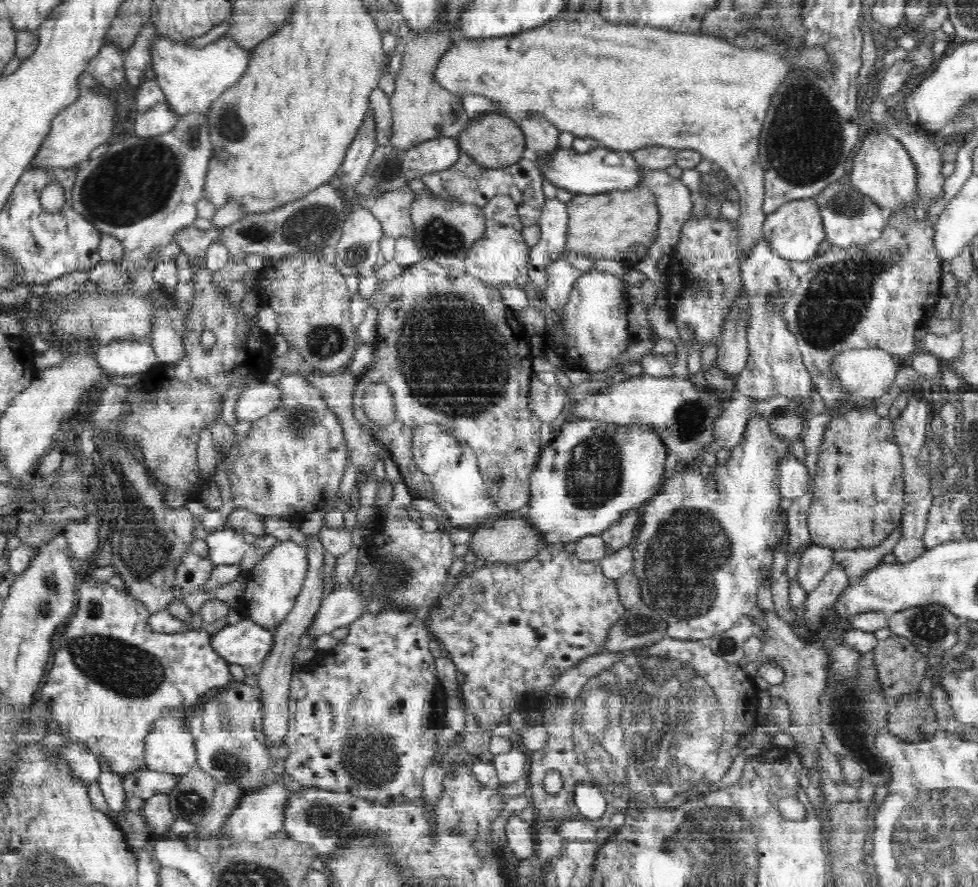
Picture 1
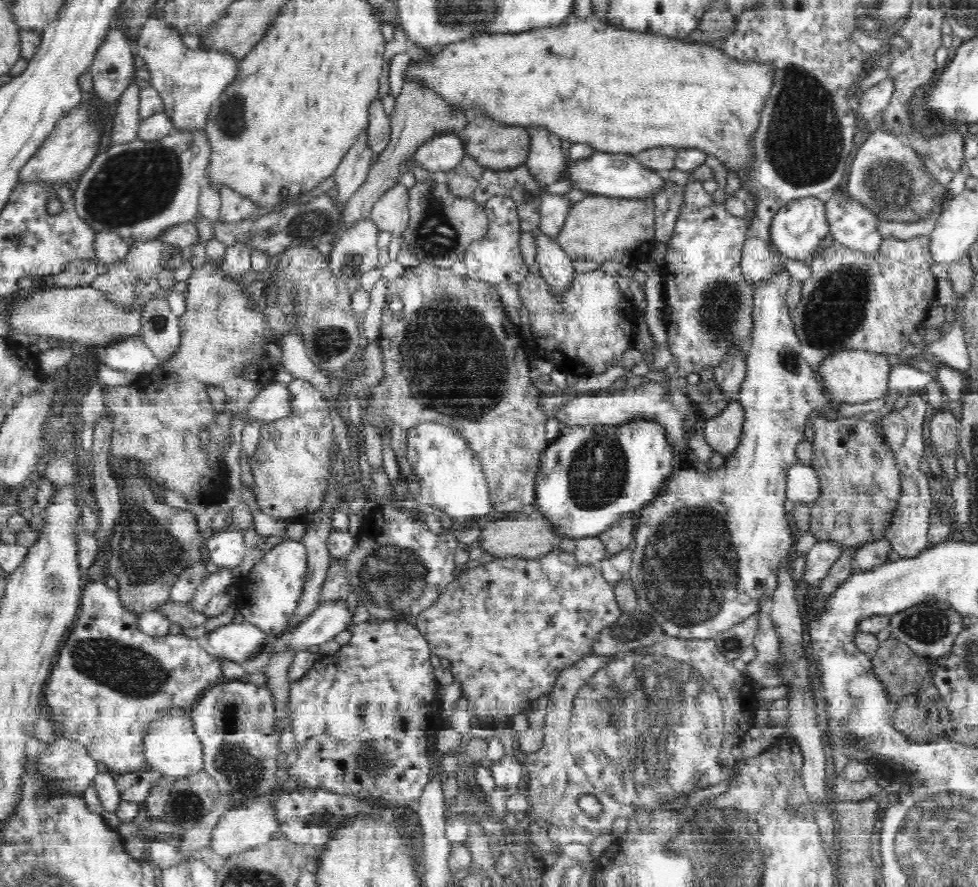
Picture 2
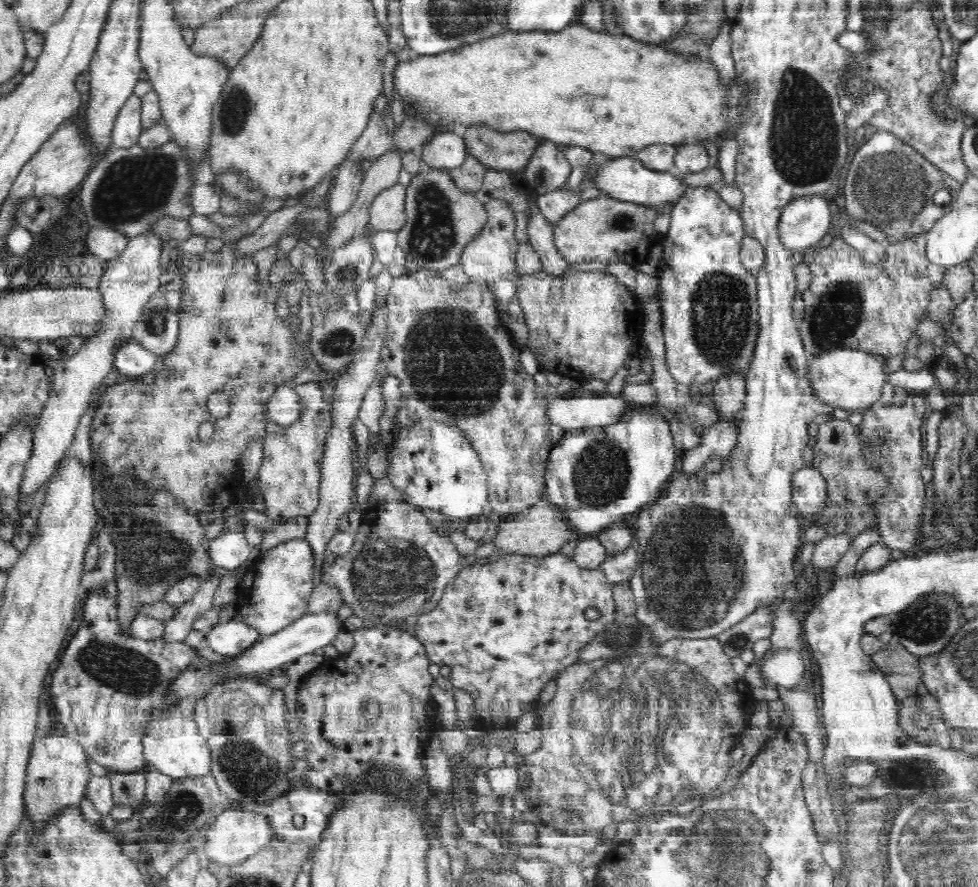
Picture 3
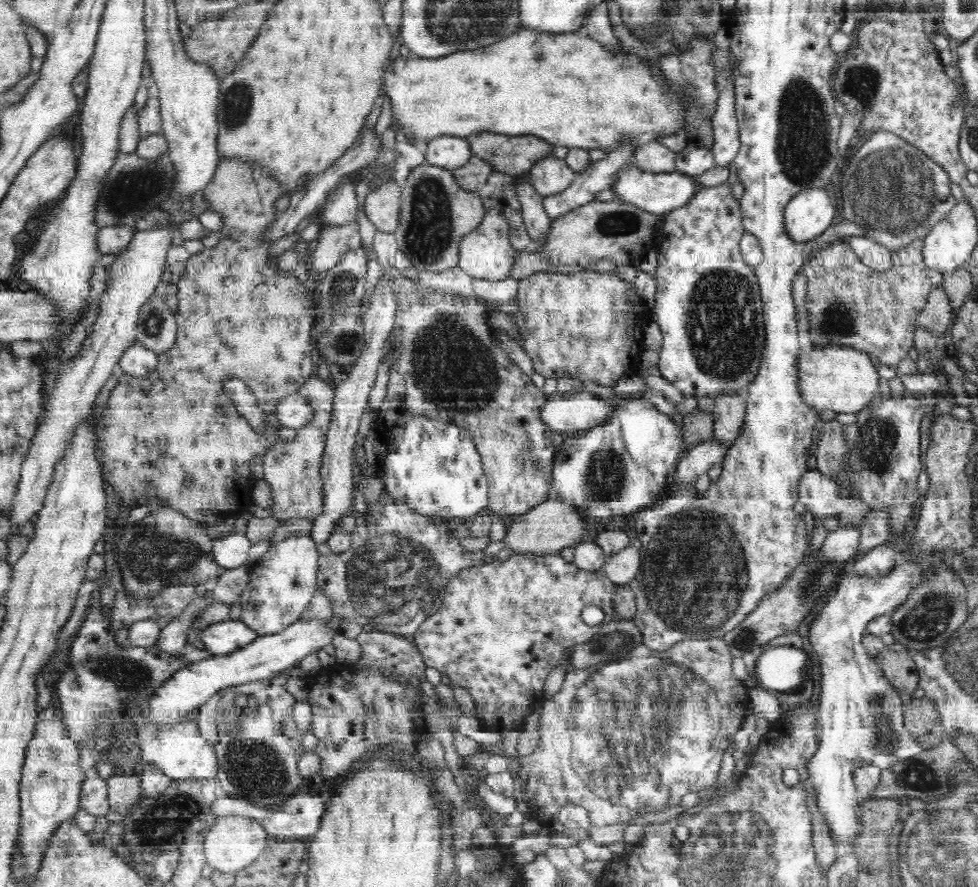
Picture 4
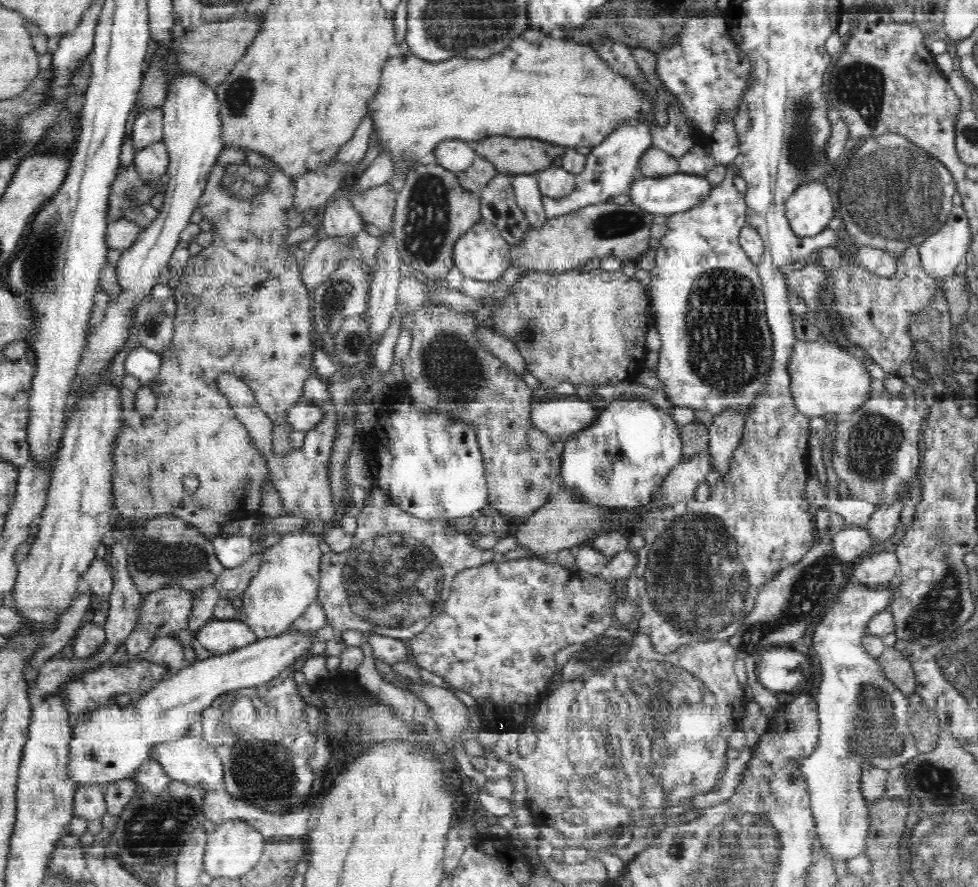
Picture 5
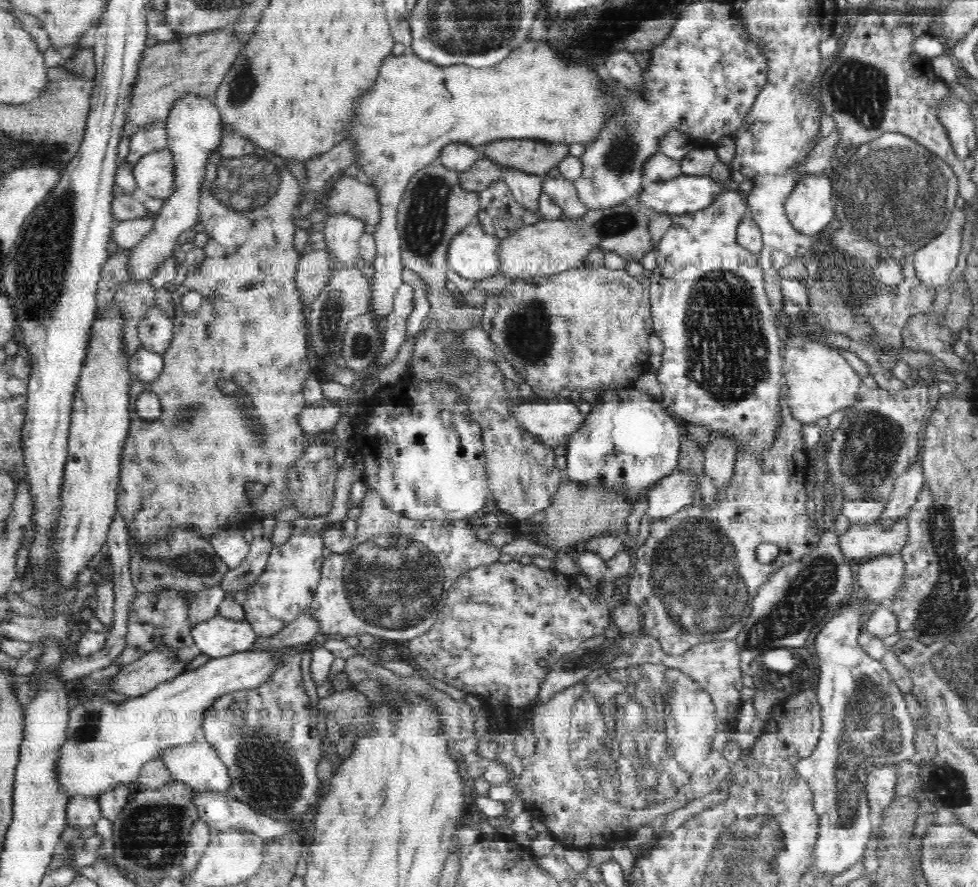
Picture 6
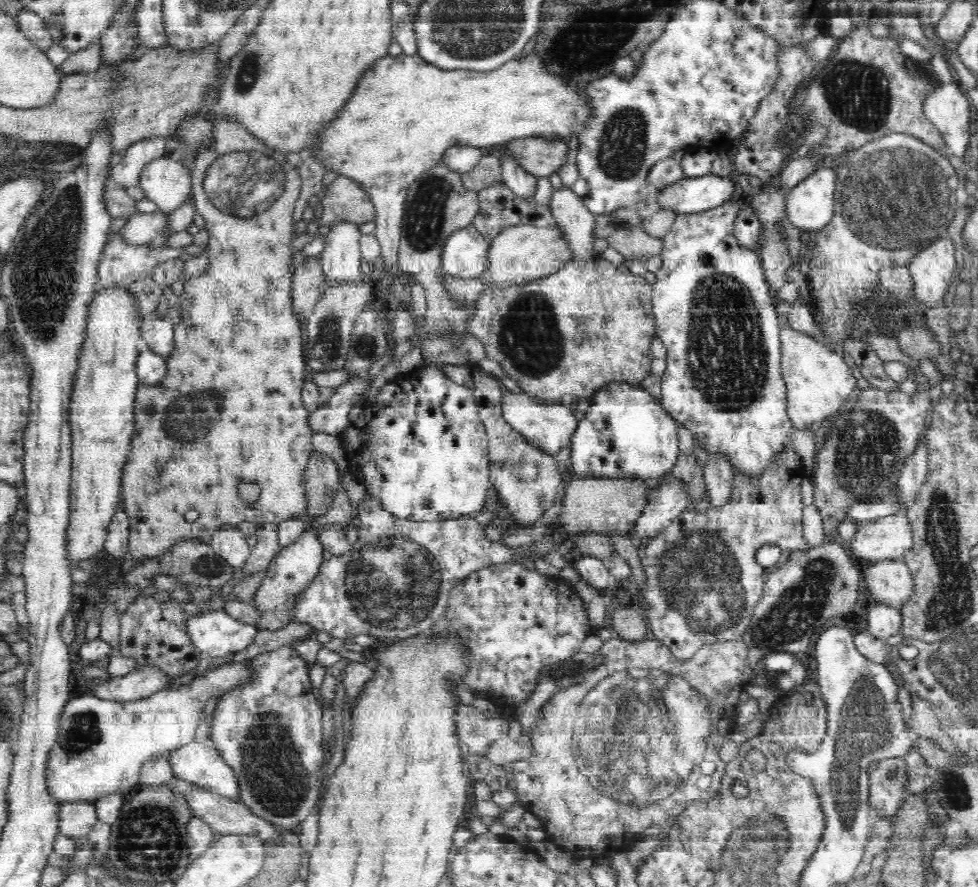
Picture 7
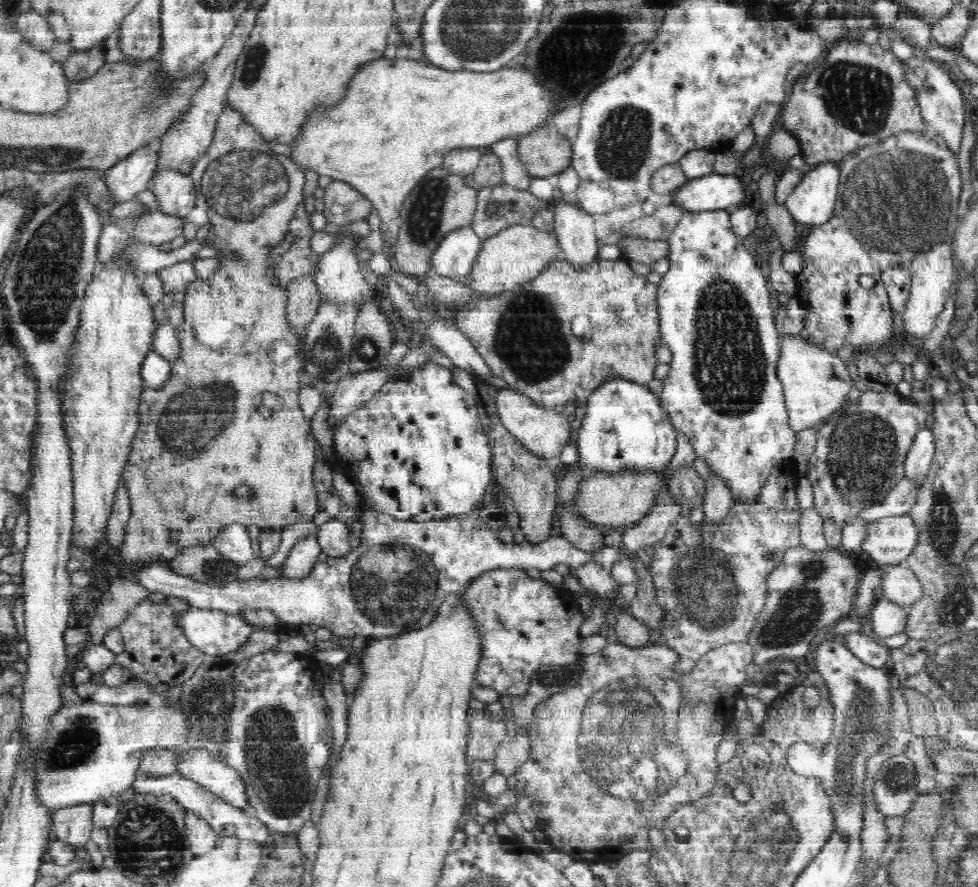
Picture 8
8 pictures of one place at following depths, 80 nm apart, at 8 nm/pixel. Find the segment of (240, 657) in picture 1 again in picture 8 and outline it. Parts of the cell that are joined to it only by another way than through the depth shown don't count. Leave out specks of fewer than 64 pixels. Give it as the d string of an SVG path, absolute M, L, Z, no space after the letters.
M192 606L178 617L177 625L194 647L210 656L235 651L247 642L252 632L258 630L240 615Z

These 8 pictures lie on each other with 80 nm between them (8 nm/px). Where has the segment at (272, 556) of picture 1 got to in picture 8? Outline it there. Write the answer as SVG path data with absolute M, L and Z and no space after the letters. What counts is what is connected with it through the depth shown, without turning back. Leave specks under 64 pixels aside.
M317 535L300 537L292 547L286 564L282 566L282 576L286 579L304 579L312 574L315 568L316 558L321 548L317 541Z

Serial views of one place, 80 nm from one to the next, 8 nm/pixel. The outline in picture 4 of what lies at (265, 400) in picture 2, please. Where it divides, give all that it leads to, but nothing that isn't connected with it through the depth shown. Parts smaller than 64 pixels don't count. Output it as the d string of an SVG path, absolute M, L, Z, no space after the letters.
M300 393L290 394L290 396L282 398L276 406L276 417L278 417L281 427L289 429L304 428L313 420L312 414L312 407L308 406Z

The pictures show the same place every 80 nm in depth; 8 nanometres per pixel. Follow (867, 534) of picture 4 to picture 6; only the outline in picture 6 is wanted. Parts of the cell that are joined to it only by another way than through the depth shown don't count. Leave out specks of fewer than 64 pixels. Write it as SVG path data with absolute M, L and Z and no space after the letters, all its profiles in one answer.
M916 459L907 468L907 471L895 480L895 487L892 489L888 502L886 502L886 508L878 516L876 523L880 523L885 527L906 516L910 507L916 504L918 495L924 486L924 481L924 469L921 466L921 459Z

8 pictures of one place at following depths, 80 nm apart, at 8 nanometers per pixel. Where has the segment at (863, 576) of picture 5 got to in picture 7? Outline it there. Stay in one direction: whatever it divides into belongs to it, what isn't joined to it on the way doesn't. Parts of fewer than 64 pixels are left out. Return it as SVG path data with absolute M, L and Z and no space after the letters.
M903 559L873 563L865 576L872 603L884 603L899 610L913 592L912 572Z

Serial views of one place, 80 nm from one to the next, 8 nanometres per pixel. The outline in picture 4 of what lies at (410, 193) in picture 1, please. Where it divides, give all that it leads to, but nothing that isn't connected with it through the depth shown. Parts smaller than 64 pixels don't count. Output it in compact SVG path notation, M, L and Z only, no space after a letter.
M394 180L370 191L364 201L364 212L380 232L394 232L399 223L399 198L402 189Z

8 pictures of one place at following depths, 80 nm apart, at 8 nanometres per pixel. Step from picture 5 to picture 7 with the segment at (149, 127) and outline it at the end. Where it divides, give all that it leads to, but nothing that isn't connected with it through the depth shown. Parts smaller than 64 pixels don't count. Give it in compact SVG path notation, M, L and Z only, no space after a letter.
M150 136L146 140L132 143L125 150L122 159L110 170L110 180L118 188L126 191L130 186L140 185L140 172L153 157L165 152L168 137Z

